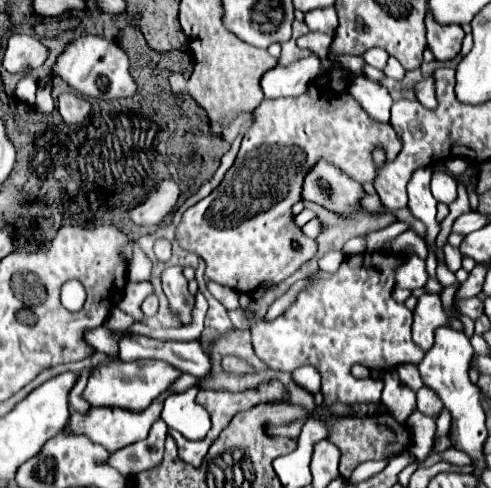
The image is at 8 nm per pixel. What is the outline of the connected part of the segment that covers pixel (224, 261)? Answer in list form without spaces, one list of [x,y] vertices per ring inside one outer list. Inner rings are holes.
[[[332,63],[332,71],[316,79],[316,83],[310,85],[306,95],[292,99],[264,99],[254,109],[254,123],[244,135],[236,161],[224,175],[222,183],[208,197],[184,211],[182,221],[176,227],[174,239],[184,251],[196,253],[204,259],[205,276],[210,281],[216,281],[226,287],[236,287],[242,293],[250,293],[260,281],[284,281],[302,263],[310,261],[316,255],[316,241],[304,237],[300,227],[294,225],[292,205],[300,201],[300,185],[304,173],[308,173],[308,169],[318,161],[318,157],[326,157],[358,183],[372,183],[376,179],[378,169],[370,155],[372,147],[382,145],[386,149],[388,161],[394,161],[398,157],[402,149],[400,137],[388,123],[380,123],[368,117],[366,111],[358,107],[358,101],[346,91],[348,83],[344,75],[344,69]],[[320,83],[334,83],[334,87],[320,89]],[[294,243],[298,243],[300,249],[294,249]]]

